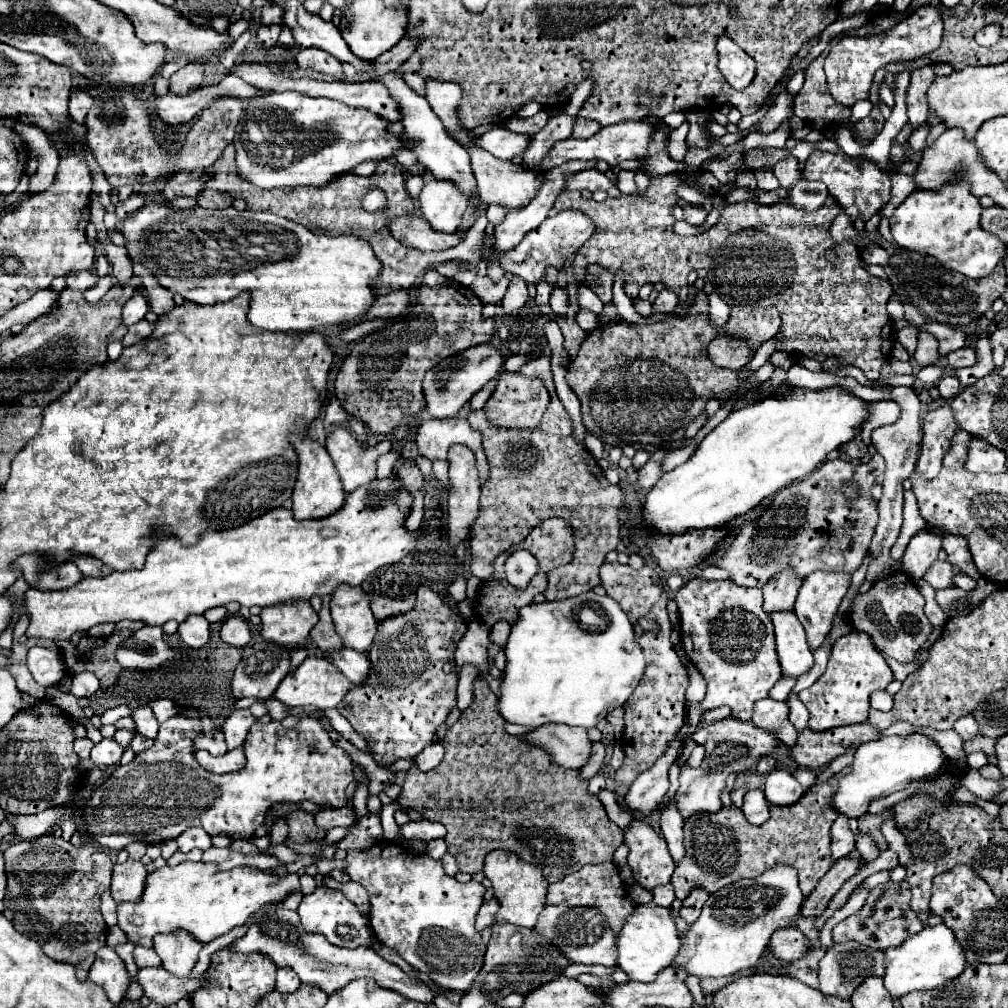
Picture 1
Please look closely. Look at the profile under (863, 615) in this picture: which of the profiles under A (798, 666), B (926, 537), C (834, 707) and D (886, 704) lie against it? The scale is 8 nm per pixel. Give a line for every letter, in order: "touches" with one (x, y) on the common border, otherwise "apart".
A: apart
B: touches (907, 574)
C: touches (870, 638)
D: apart

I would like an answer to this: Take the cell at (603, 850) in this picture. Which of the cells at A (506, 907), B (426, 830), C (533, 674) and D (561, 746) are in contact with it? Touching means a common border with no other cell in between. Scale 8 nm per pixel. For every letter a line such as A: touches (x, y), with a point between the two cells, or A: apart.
A: touches (518, 860)
B: touches (439, 823)
C: touches (499, 710)
D: touches (547, 753)

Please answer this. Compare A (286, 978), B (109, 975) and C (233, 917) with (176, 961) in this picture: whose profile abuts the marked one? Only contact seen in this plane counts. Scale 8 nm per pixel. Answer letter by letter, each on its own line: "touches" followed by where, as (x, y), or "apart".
A: apart
B: apart
C: touches (176, 932)

